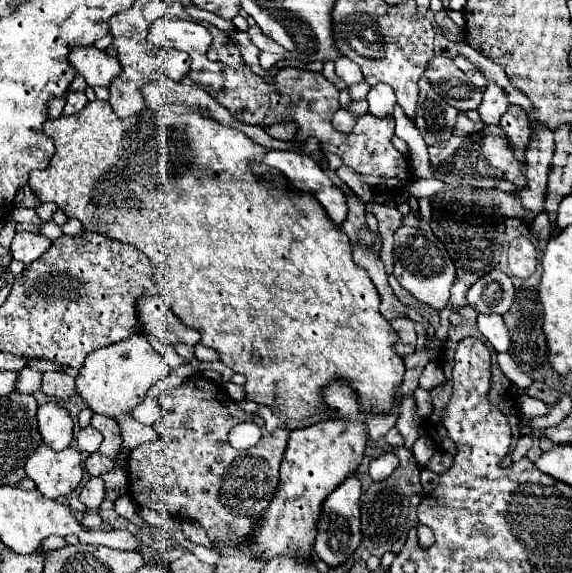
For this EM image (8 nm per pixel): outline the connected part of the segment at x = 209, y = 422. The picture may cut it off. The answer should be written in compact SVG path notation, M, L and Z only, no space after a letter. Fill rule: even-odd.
M198 377L188 379L174 393L158 397L160 419L154 423L156 439L136 447L128 453L128 479L130 479L130 497L134 503L142 507L156 509L160 515L172 515L178 519L194 519L200 521L208 533L212 543L226 543L230 547L246 547L250 543L250 533L256 527L256 521L262 517L264 509L270 505L272 493L278 485L278 469L282 455L286 451L288 429L280 427L276 431L266 431L264 419L256 413L246 413L238 407L238 403L230 401L226 393L218 391L214 383L198 381ZM252 421L262 429L262 439L256 447L248 451L238 451L228 443L228 431L242 423Z

